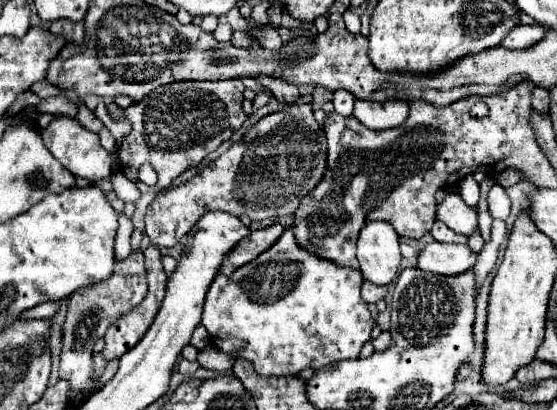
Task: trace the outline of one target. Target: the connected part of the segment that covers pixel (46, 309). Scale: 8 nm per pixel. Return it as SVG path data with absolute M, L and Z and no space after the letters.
M42 303L36 305L34 309L26 309L26 313L22 313L18 319L50 319L54 315L54 311L58 309L58 303Z

